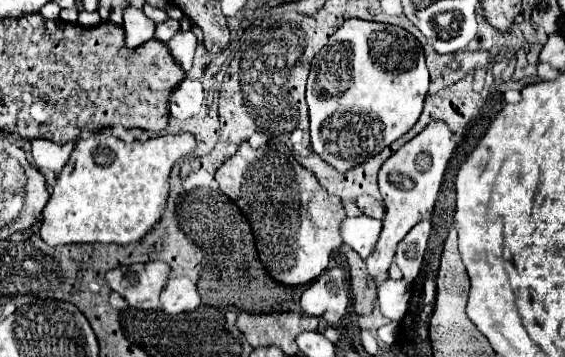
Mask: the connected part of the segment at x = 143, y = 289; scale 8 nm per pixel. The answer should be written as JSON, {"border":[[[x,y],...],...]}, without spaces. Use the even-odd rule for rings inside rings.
{"border":[[[163,261],[135,263],[131,269],[111,269],[105,281],[123,295],[123,299],[137,309],[159,309],[159,293],[165,287],[169,265]],[[135,273],[135,281],[129,275]]]}

